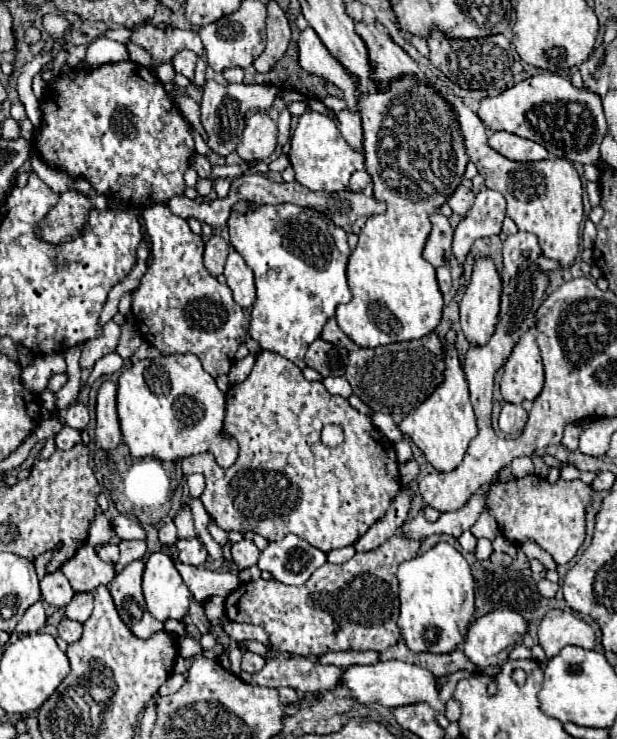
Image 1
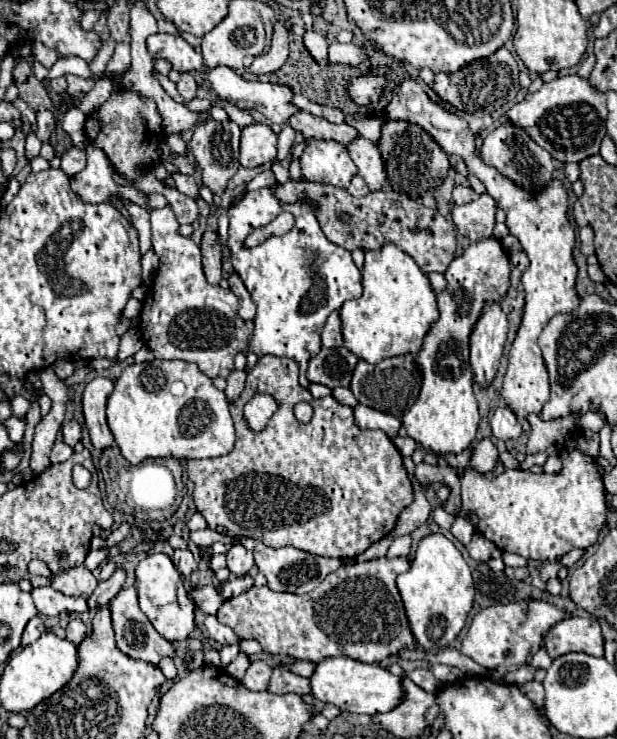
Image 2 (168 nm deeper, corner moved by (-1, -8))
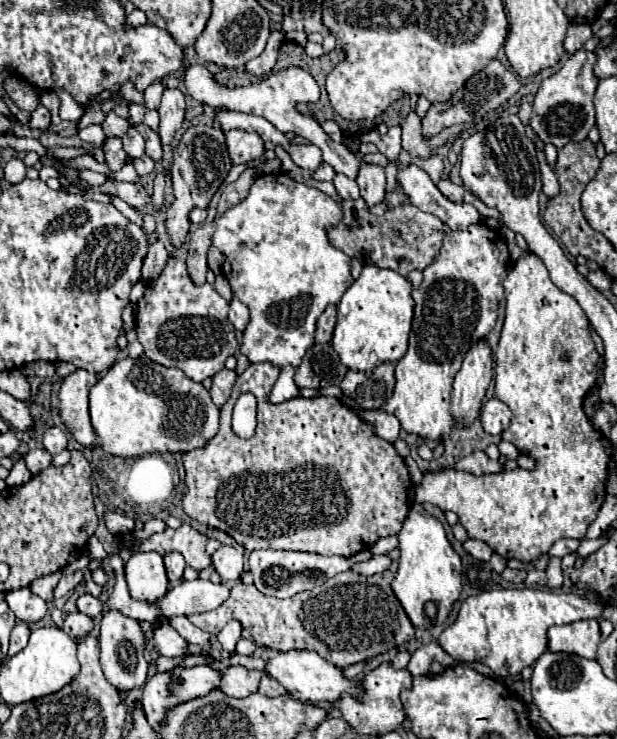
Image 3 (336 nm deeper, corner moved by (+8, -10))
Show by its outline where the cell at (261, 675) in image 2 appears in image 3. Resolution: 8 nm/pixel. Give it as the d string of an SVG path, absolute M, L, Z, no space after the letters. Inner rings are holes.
M232 666L224 672L222 682L220 682L220 690L228 696L234 696L234 698L246 698L248 694L258 690L260 678L262 678L262 672L258 672L258 670Z

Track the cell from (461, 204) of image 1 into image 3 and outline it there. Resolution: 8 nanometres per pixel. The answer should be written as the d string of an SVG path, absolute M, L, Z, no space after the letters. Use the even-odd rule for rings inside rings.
M440 180L436 186L438 186L438 190L440 190L448 200L452 200L452 202L462 202L462 198L464 198L464 188L462 188L462 186L452 184L450 180Z

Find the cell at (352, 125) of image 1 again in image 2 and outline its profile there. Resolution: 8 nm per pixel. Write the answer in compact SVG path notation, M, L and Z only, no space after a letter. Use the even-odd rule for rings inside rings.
M359 136L355 142L347 146L347 152L357 166L357 174L367 182L369 190L381 190L387 184L385 162L381 158L379 148L373 142L367 142Z

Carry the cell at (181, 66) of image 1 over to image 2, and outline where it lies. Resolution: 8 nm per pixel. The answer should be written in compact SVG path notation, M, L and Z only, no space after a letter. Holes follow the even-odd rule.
M189 72L181 74L181 80L177 82L177 90L179 90L179 94L181 94L181 98L183 98L185 102L193 100L193 98L195 98L195 92L197 92L195 78L193 78Z

